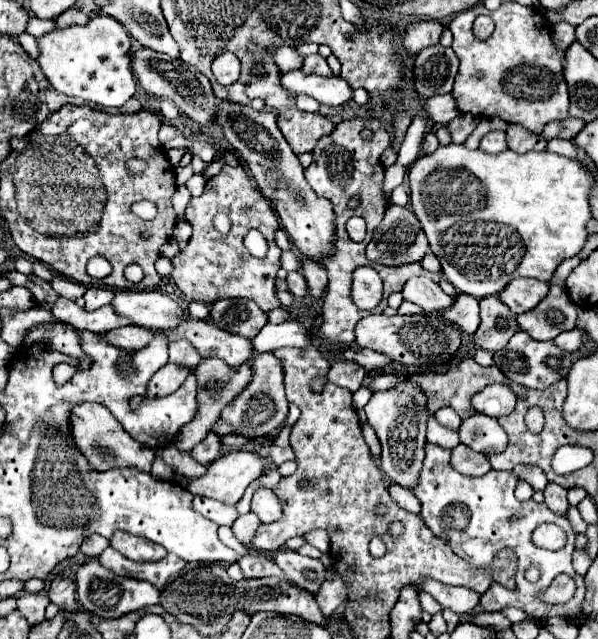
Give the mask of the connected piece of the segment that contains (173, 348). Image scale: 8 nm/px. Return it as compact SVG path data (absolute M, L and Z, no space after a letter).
M178 340L178 342L172 342L170 344L170 362L190 370L190 374L194 374L196 366L200 364L200 356L198 352L186 342L186 340Z

